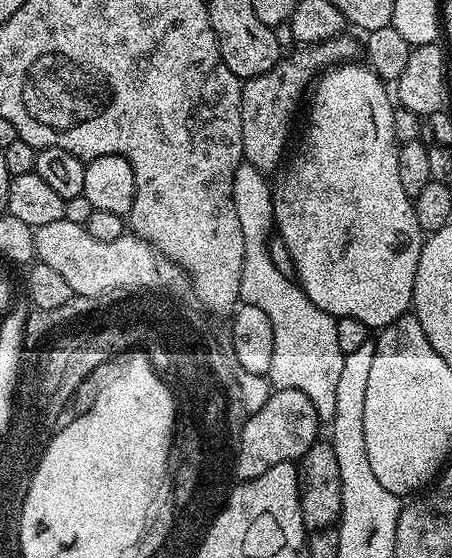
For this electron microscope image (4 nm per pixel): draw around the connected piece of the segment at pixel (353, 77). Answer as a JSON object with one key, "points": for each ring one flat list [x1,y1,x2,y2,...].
{"points":[[362,62,335,64,325,69,317,77,312,88,314,97,310,100,310,117,306,120,306,133,302,136,302,145,299,146,298,153,294,157,291,155,285,161,284,167,277,177,277,179,279,178,278,184,276,180,272,188,276,232,284,242,284,246,288,246,288,254,292,254,294,276,297,283,301,284,303,290,308,294,308,298,312,302,316,302,316,306,320,306,320,310,324,310,329,316,356,318,360,322,364,322,364,326,371,330,386,328,411,311,414,303,416,270,418,269,424,243,422,227,420,222,416,222,414,201,408,194,404,194,404,186,400,183,400,166,398,165,400,145,394,133,394,109,396,104,391,93,390,96,386,93,386,88,388,88,387,81,381,80,370,67]]}

